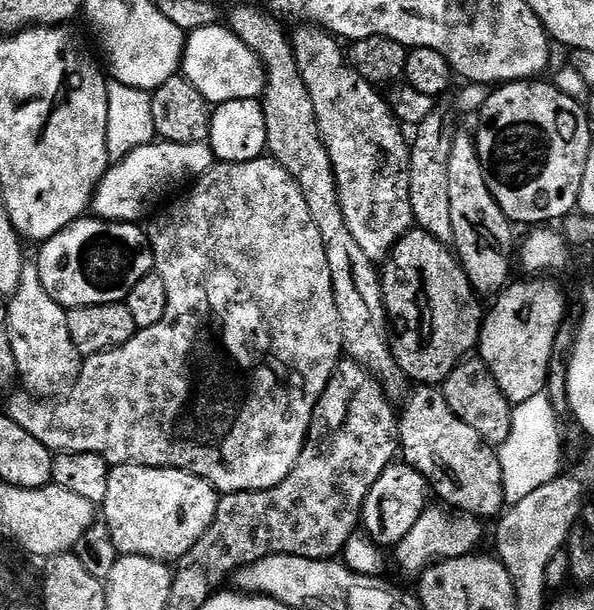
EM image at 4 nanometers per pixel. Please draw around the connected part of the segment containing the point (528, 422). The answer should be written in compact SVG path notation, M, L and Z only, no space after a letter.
M544 390L512 409L513 426L509 438L498 449L508 505L521 502L560 475L561 434L554 407L550 393Z

